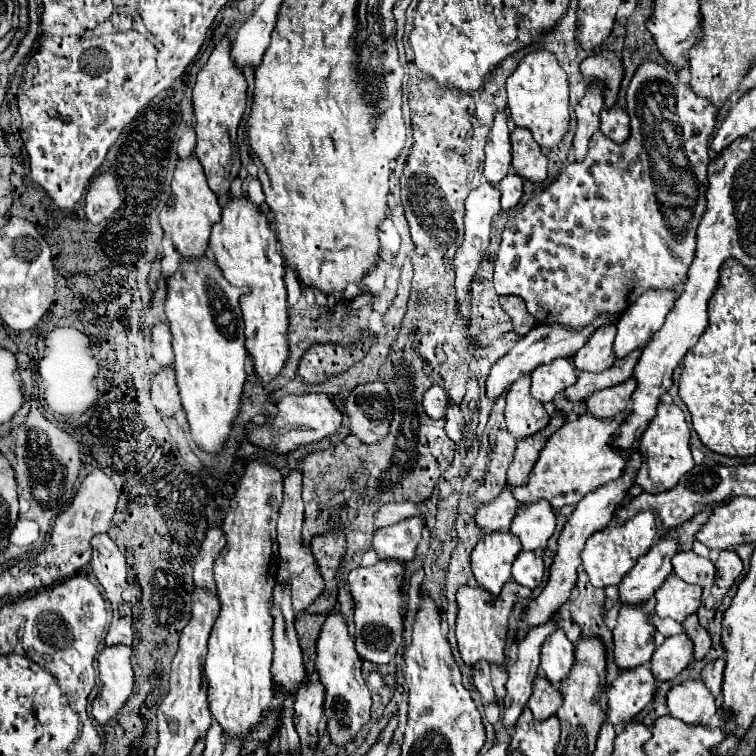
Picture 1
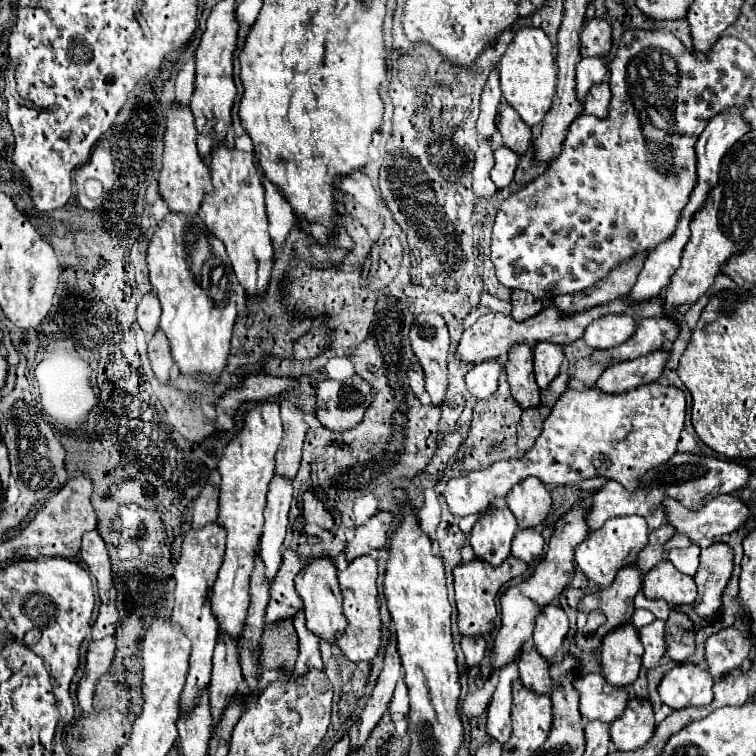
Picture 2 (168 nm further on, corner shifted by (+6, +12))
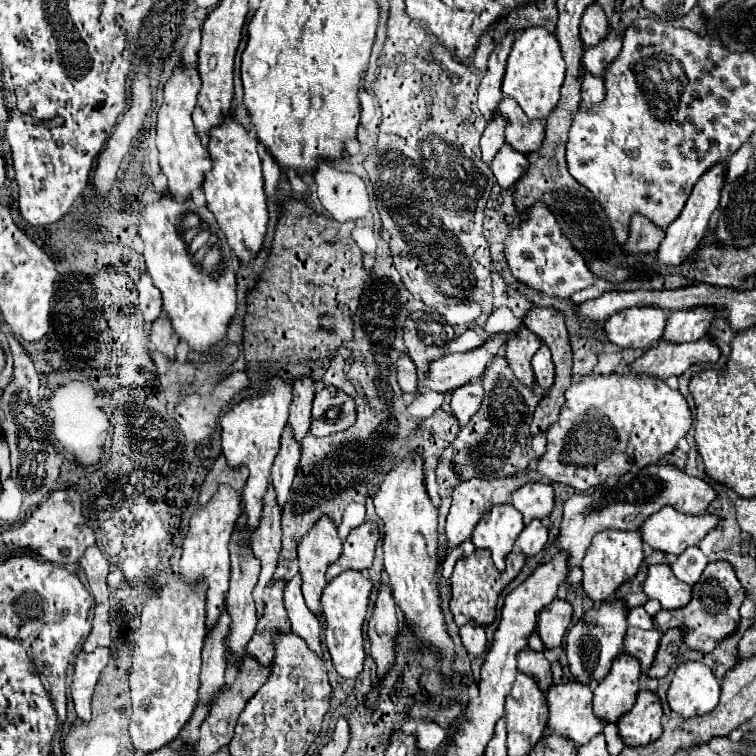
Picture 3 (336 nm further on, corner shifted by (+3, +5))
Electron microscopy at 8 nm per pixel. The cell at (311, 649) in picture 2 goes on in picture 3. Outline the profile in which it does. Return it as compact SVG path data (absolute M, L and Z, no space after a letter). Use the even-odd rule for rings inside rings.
M300 575L292 577L284 589L284 605L292 623L292 631L296 635L300 635L308 647L320 657L322 657L322 641L320 641L320 623L318 619L312 615L312 611L306 607L302 591L300 591Z

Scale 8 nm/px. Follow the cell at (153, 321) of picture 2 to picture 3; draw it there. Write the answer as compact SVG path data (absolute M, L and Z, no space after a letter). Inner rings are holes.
M142 275L138 281L138 301L140 311L144 315L144 323L146 327L150 327L162 315L162 297L148 275Z

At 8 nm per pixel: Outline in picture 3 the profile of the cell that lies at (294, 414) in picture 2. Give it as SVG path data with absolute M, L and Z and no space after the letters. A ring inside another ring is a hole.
M298 379L292 389L292 405L288 425L292 427L294 439L302 443L302 439L310 433L312 425L312 399L314 399L314 381Z

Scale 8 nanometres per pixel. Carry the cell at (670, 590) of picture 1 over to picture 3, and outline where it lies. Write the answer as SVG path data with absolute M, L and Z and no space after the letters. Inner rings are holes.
M650 565L648 577L644 581L644 593L648 599L660 601L662 609L680 609L686 607L692 599L692 587L680 583L674 575L670 565Z

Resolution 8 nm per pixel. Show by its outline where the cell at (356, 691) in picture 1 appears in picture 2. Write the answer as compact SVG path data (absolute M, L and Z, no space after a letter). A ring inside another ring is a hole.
M311 558L305 568L295 578L295 588L299 598L303 600L303 610L307 616L307 628L313 630L319 638L325 638L333 644L333 636L345 628L345 616L341 612L341 590L337 584L337 568L331 558Z

